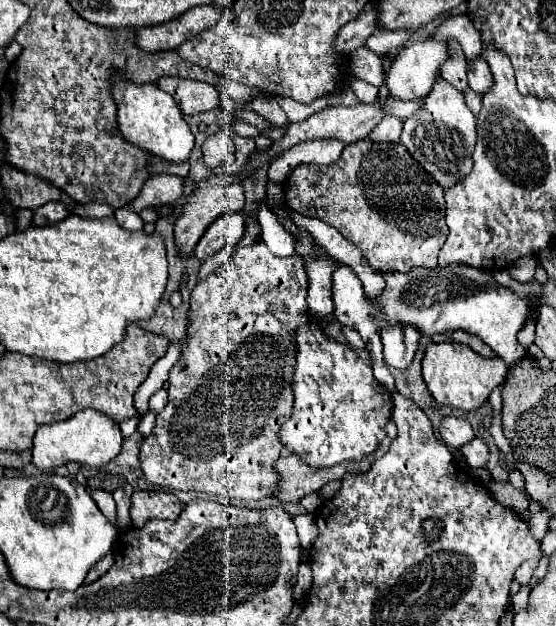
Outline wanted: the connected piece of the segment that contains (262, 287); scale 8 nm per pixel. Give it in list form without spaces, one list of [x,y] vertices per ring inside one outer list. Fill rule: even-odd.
[[[257,240],[255,244],[237,250],[235,256],[227,264],[219,266],[219,274],[211,272],[205,280],[201,280],[195,286],[193,296],[191,296],[191,312],[189,312],[191,324],[187,328],[189,340],[187,340],[187,346],[183,348],[179,362],[169,370],[169,390],[167,390],[169,402],[161,412],[157,412],[153,434],[149,434],[141,444],[141,466],[149,482],[157,486],[173,488],[173,490],[195,490],[195,492],[205,492],[217,498],[231,498],[231,500],[259,500],[259,498],[271,496],[277,490],[277,474],[273,472],[273,462],[279,458],[283,450],[283,444],[279,442],[277,432],[281,430],[283,422],[291,416],[291,410],[293,410],[291,382],[293,382],[293,368],[295,368],[295,356],[297,356],[295,330],[297,326],[309,320],[307,302],[305,302],[307,286],[309,286],[309,280],[307,280],[301,258],[297,258],[295,254],[285,256],[285,258],[273,256],[263,240]]]

